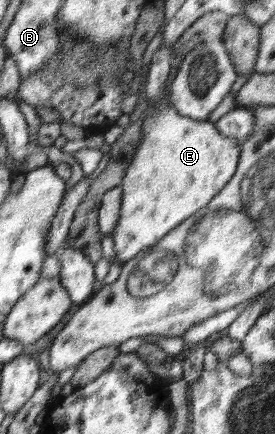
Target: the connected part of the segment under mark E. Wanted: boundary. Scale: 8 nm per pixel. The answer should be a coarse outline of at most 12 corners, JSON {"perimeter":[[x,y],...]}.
{"perimeter":[[172,48],[149,64],[154,110],[114,228],[125,263],[216,198],[240,145],[181,116]]}

